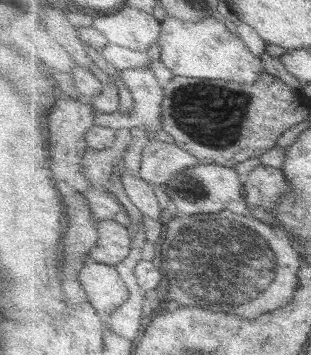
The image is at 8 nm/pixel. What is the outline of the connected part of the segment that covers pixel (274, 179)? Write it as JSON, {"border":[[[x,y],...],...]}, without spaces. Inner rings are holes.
{"border":[[[263,163],[241,177],[246,187],[245,200],[250,211],[257,207],[271,213],[294,190],[283,169],[265,166]]]}

